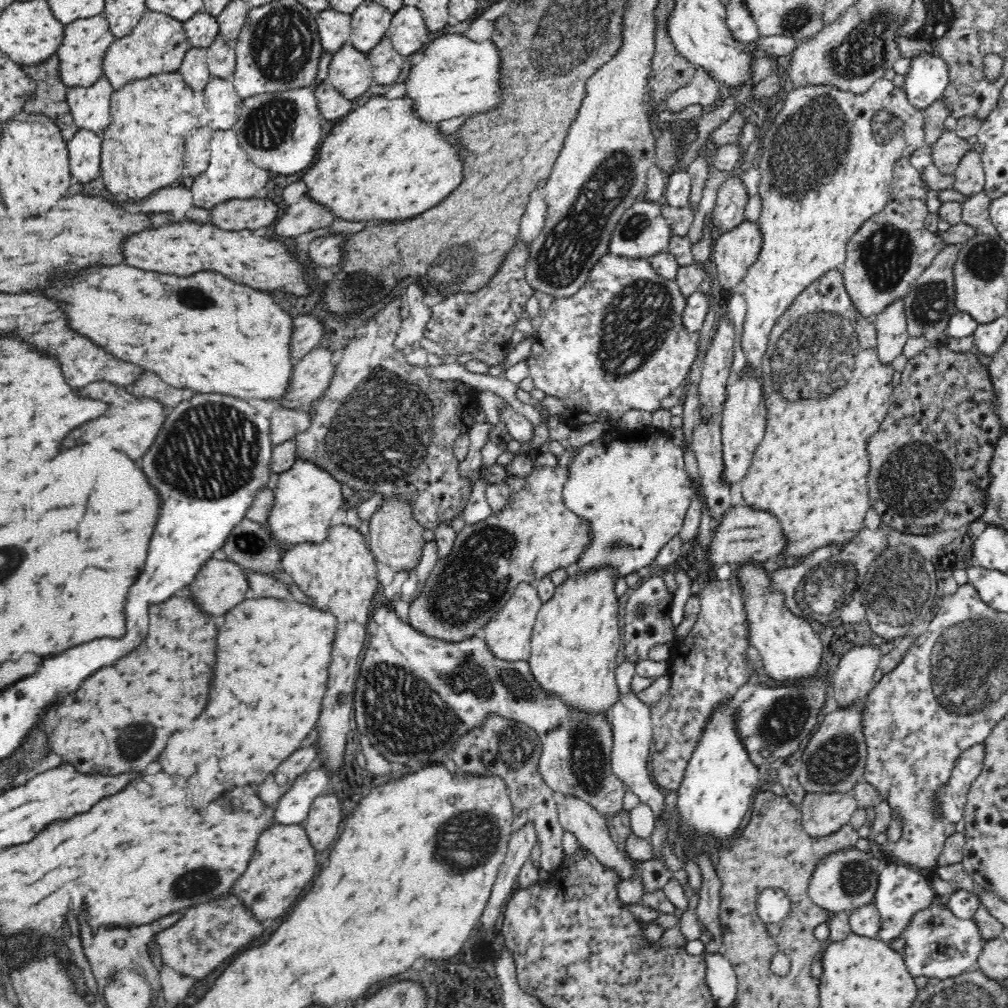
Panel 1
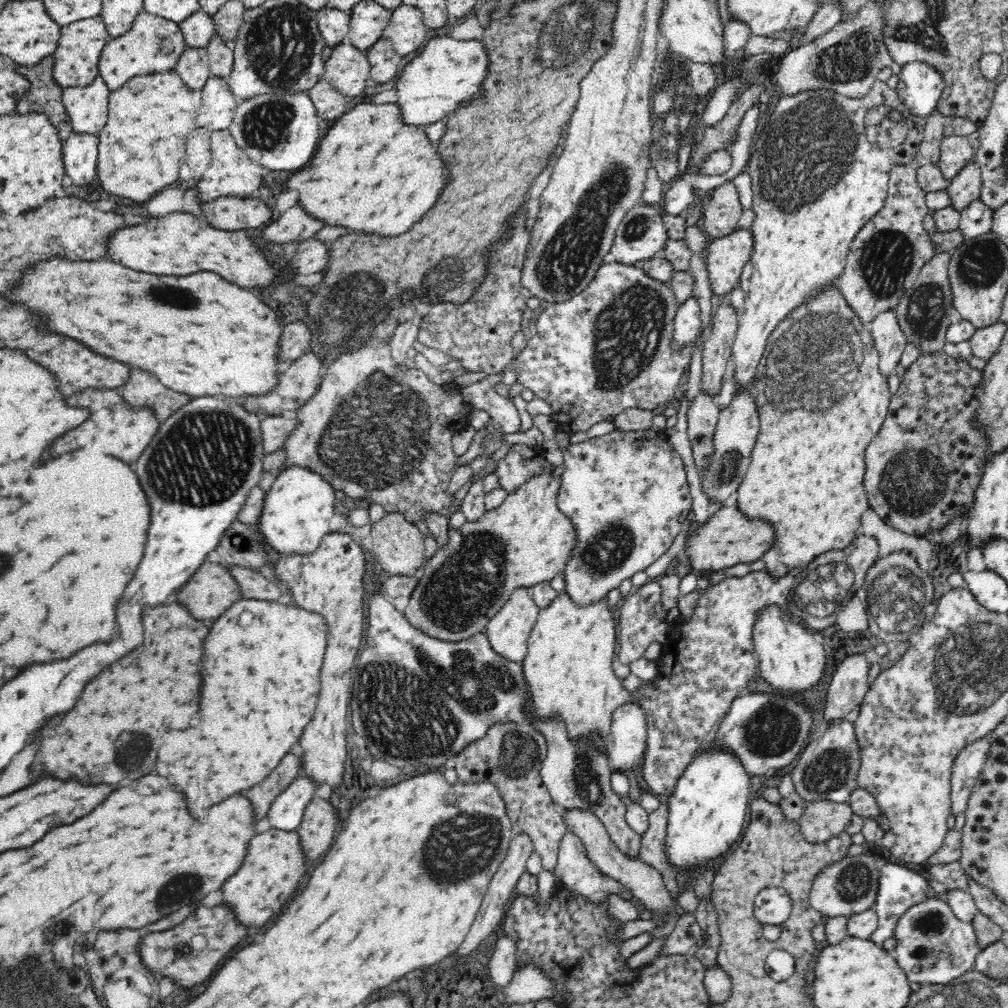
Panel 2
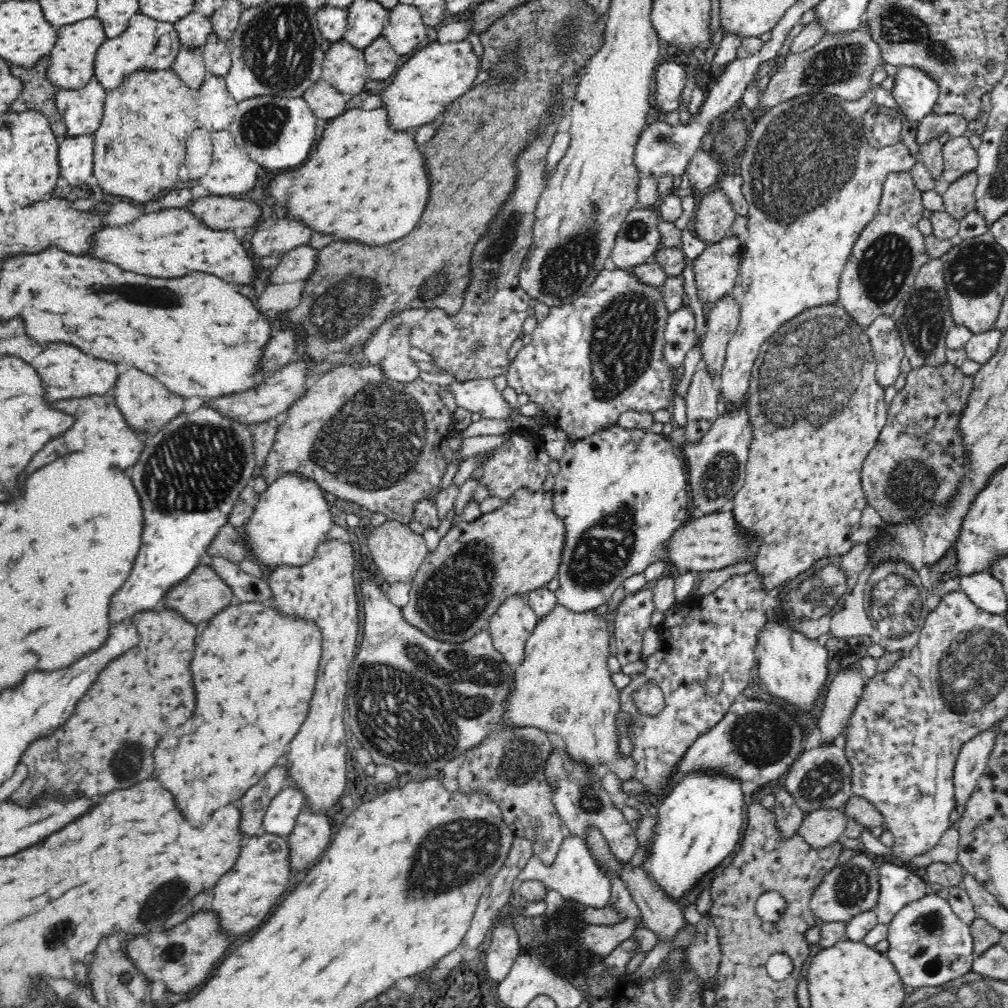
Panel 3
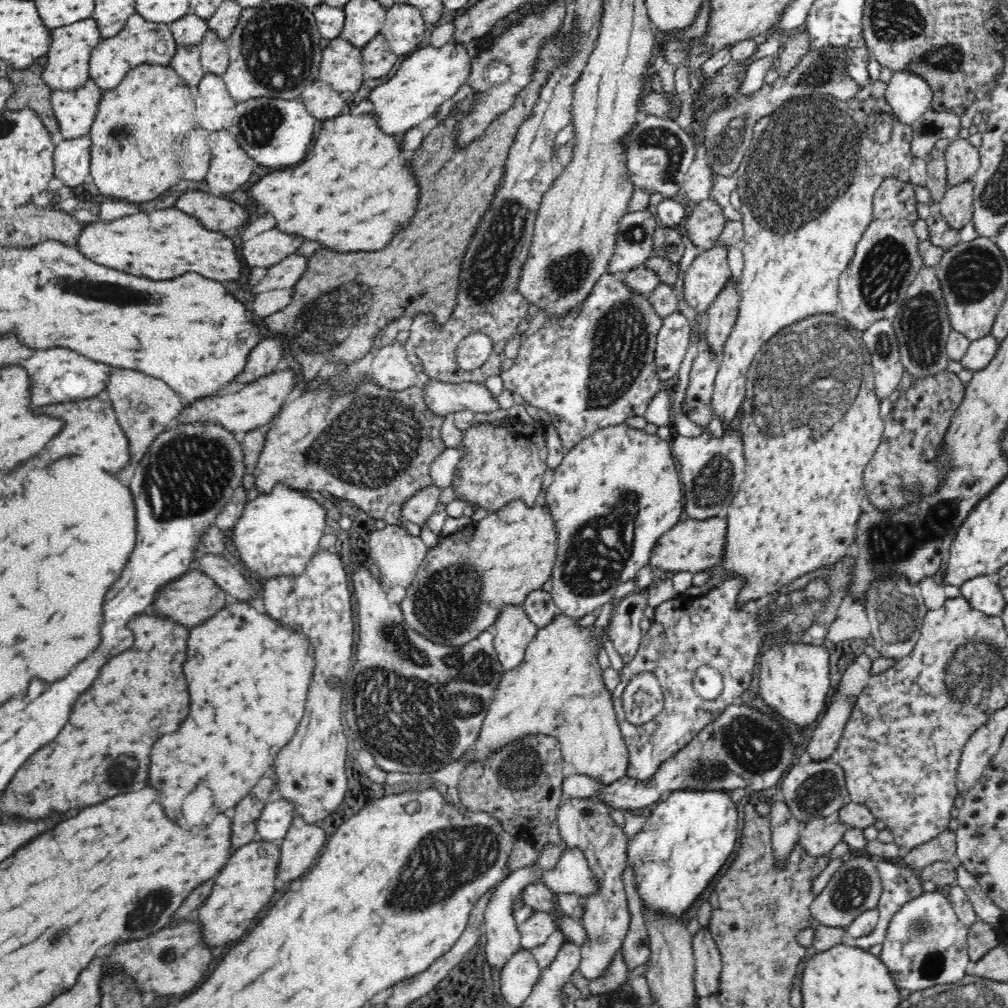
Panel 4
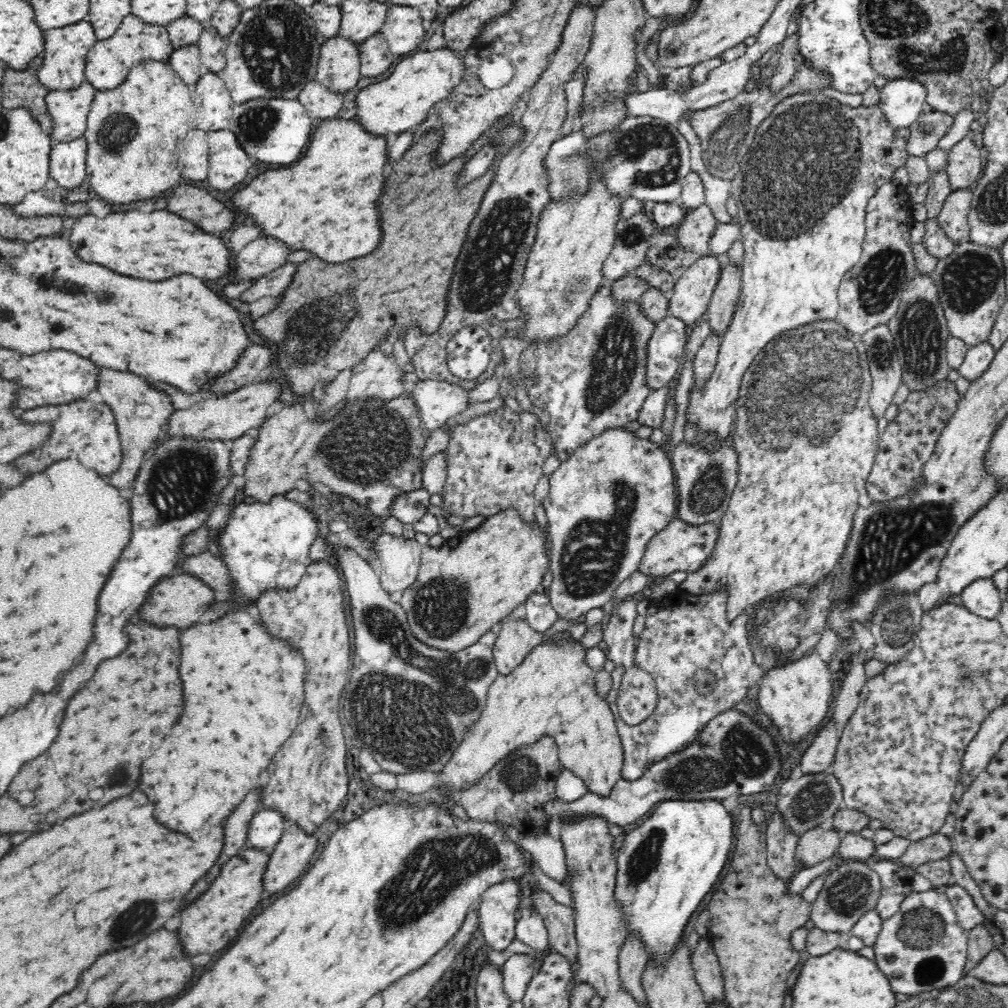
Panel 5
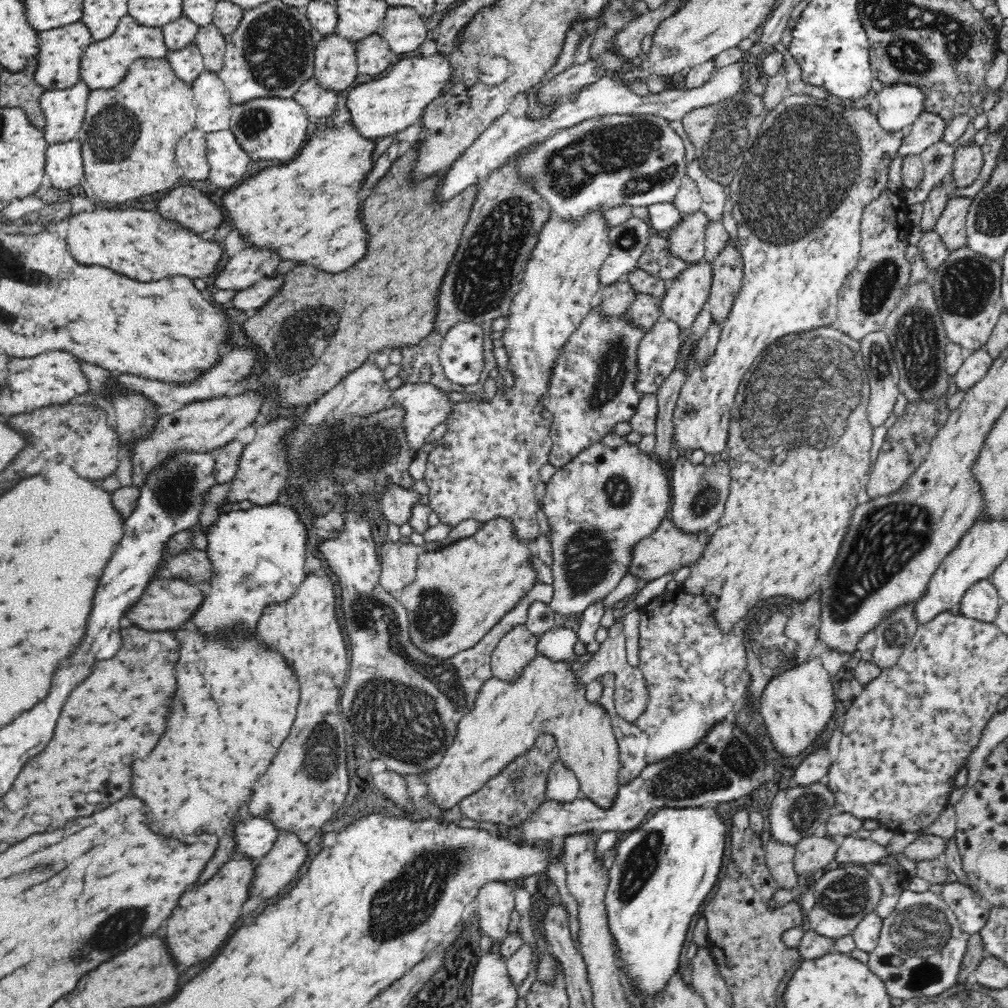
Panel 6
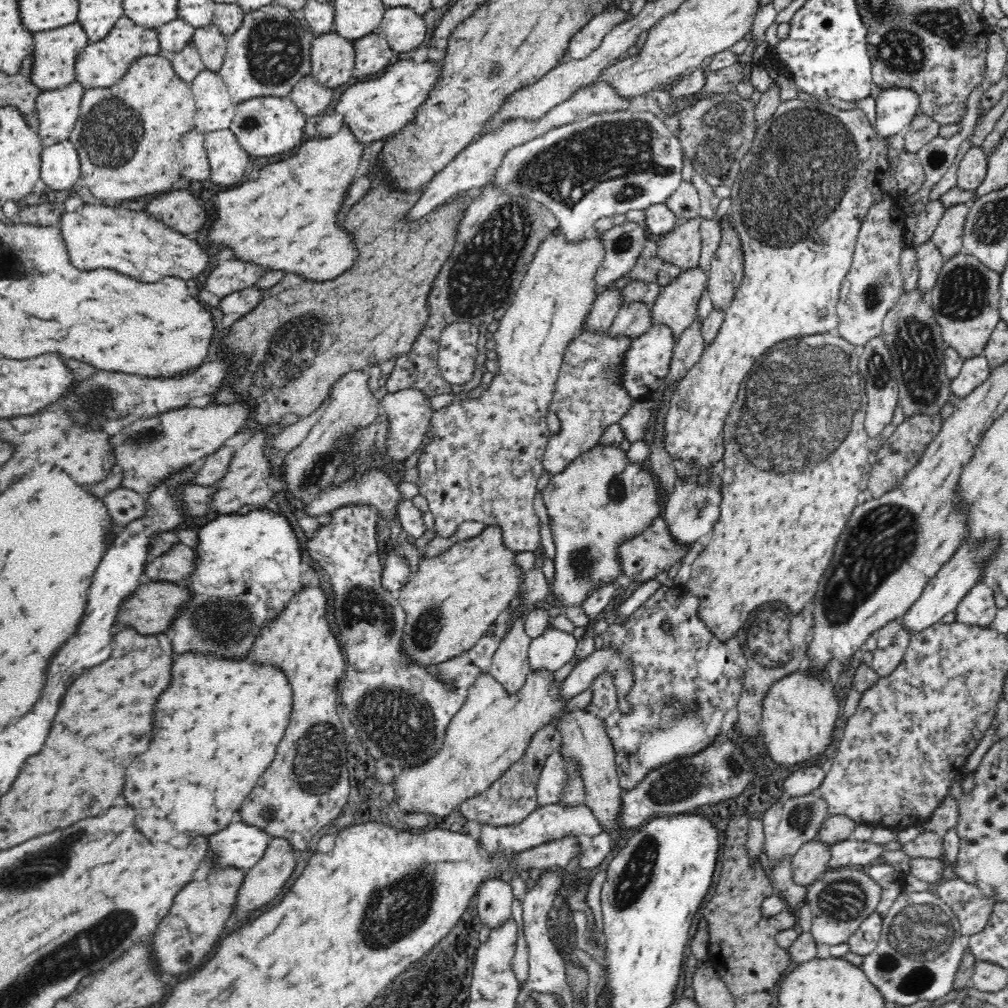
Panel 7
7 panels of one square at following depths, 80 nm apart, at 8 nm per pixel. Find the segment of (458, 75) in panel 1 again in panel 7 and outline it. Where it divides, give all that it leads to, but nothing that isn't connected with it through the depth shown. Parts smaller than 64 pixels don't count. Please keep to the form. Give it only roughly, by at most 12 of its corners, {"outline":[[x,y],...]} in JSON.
{"outline":[[397,61],[334,108],[356,141],[415,118],[441,65]]}

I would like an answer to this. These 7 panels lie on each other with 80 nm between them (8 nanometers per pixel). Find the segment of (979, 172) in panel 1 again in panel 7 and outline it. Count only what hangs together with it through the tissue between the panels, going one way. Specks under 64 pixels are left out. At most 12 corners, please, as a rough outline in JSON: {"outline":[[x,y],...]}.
{"outline":[[969,205],[945,210],[931,241],[944,262],[963,252]]}

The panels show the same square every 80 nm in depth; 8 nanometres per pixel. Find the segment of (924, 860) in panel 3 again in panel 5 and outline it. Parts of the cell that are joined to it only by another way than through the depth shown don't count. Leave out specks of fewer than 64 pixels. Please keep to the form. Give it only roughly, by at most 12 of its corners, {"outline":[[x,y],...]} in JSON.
{"outline":[[934,833],[911,842],[899,859],[917,868],[946,859],[952,836]]}

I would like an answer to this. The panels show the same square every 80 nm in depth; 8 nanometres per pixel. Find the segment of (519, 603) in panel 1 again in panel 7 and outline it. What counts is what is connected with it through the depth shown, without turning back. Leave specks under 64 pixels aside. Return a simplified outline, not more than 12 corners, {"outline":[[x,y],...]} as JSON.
{"outline":[[525,616],[499,642],[489,673],[508,695],[524,686],[530,637]]}

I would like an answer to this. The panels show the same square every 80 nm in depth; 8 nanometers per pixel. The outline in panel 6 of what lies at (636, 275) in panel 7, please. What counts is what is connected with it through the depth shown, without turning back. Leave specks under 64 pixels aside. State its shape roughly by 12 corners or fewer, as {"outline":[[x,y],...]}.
{"outline":[[652,235],[636,269],[674,280],[687,266],[670,255],[666,235]]}

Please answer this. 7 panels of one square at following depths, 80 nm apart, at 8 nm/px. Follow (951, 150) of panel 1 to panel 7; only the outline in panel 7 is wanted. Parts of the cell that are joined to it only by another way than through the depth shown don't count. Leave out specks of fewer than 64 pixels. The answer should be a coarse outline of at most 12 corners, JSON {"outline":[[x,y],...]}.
{"outline":[[981,147],[965,151],[957,187],[975,191],[987,176]]}

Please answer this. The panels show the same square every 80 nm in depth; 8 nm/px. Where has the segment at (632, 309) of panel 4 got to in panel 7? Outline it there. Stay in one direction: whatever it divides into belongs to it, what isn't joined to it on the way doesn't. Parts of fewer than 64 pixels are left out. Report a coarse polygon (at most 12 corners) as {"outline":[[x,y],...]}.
{"outline":[[581,331],[550,405],[550,478],[635,401],[618,379],[630,339]]}

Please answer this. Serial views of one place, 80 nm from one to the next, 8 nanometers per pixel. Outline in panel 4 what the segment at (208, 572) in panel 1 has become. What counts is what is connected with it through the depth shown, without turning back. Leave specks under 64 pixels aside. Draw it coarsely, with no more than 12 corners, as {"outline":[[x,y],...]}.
{"outline":[[198,569],[162,586],[147,613],[192,628],[228,601]]}

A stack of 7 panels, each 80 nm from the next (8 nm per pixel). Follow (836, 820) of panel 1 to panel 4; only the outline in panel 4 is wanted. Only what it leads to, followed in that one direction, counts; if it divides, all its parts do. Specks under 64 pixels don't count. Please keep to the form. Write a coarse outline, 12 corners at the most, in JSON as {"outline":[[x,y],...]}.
{"outline":[[815,817],[798,844],[810,857],[828,856],[847,826]]}

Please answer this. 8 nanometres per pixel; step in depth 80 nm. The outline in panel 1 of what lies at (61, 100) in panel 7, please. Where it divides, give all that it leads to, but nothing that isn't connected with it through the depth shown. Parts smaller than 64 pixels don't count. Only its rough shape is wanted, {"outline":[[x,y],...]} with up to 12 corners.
{"outline":[[105,76],[88,88],[68,87],[78,130],[110,125],[112,86]]}

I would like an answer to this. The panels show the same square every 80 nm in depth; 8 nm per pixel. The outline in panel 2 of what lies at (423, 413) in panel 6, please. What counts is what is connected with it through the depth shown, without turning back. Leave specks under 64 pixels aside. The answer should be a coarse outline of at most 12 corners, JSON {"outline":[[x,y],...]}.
{"outline":[[502,373],[460,388],[462,403],[484,410],[502,432],[518,432],[513,400],[496,392]]}

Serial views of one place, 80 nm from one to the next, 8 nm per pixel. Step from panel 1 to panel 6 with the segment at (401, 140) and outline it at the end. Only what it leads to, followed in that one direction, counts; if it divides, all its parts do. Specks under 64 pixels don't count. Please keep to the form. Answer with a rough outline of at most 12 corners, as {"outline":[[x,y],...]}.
{"outline":[[320,124],[222,198],[246,247],[344,272],[366,254],[375,141]]}

